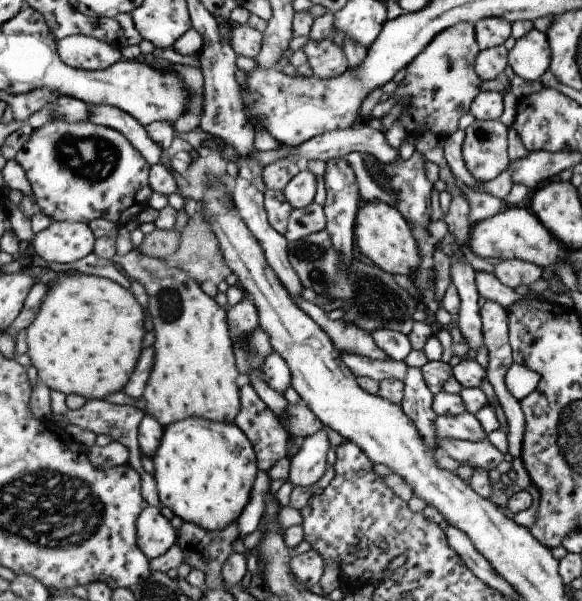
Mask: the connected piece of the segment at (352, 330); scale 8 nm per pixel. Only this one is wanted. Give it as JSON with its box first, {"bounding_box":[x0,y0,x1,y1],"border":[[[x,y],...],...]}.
{"bounding_box":[289,296,389,360],"border":[[[289,296],[289,298],[301,312],[311,318],[327,334],[329,341],[337,351],[359,354],[370,360],[389,360],[387,354],[377,348],[370,334],[365,330],[341,319],[329,320],[321,308],[318,308],[313,302],[308,303],[300,296]]]}

